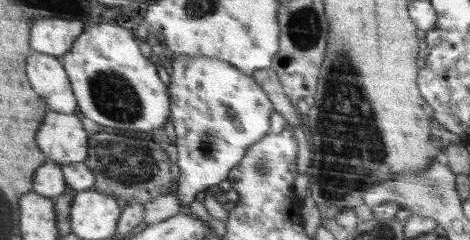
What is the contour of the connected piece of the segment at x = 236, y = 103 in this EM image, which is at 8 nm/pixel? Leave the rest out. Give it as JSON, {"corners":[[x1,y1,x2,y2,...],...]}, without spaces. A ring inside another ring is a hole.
{"corners":[[172,53,170,62,172,69,172,73,169,73,171,111,176,132,177,165,180,172,174,190,180,199,179,212,187,212,198,192,215,191,215,187,229,178,235,166,243,160,248,146,256,144,260,138,268,134,270,114,274,112,274,108,266,96,266,91,254,82,254,78,244,76,238,67,232,66,232,63,208,57,208,55,184,53]]}

